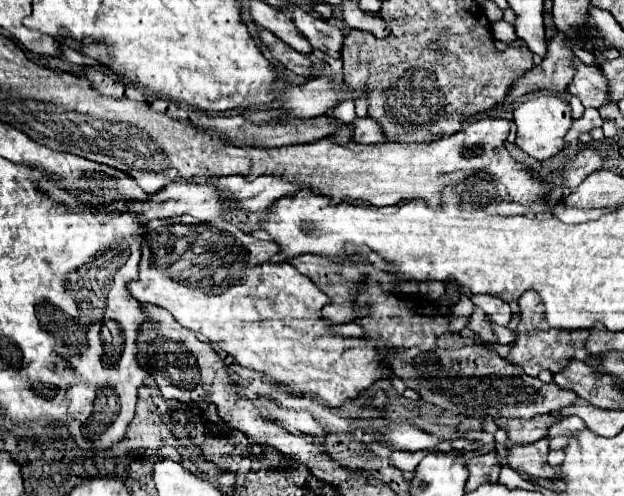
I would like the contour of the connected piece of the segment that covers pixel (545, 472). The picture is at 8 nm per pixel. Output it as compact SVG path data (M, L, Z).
M540 439L532 445L516 445L510 447L506 453L508 465L516 471L528 473L532 477L542 477L542 479L560 479L560 471L548 465L548 451L550 451L550 441Z

